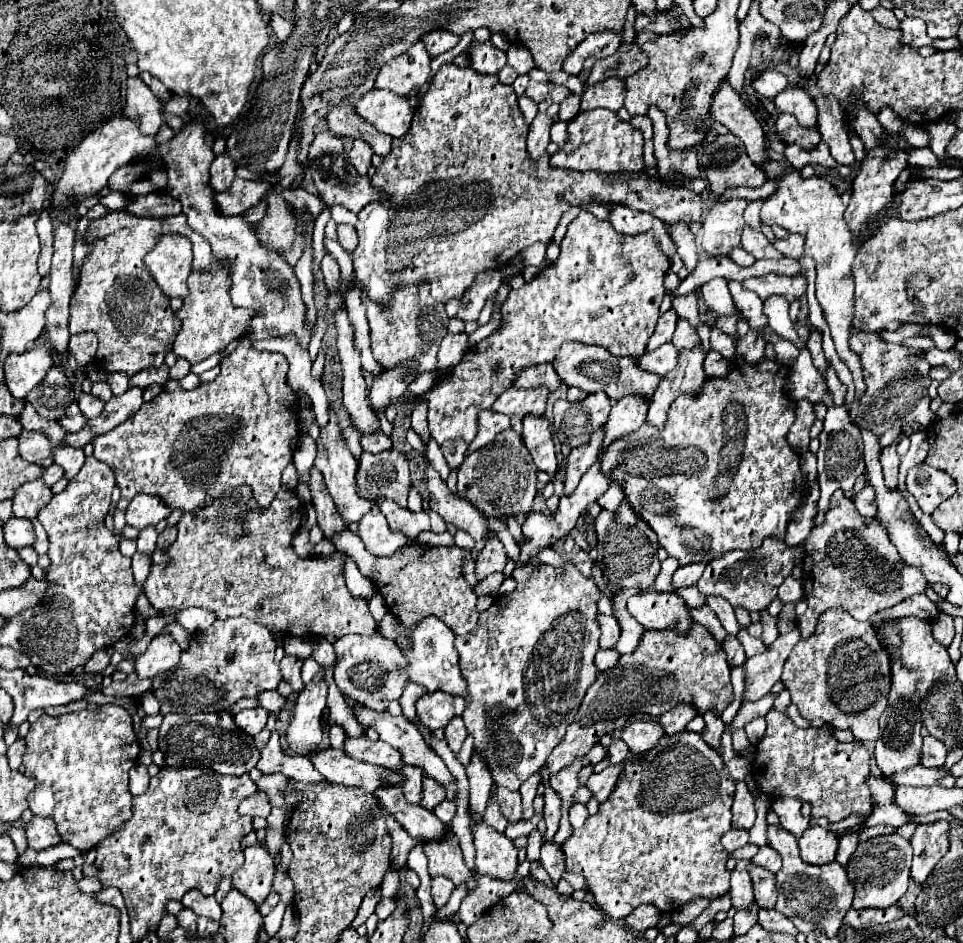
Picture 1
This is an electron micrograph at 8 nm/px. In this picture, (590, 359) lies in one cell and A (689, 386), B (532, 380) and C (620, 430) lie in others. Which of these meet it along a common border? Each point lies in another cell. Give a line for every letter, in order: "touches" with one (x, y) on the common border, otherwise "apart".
A: touches (656, 388)
B: touches (557, 373)
C: touches (630, 395)

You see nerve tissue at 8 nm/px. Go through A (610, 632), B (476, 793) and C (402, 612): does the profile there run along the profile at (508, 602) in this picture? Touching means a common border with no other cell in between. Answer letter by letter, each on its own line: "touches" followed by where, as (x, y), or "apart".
A: touches (600, 630)
B: touches (485, 766)
C: touches (470, 630)

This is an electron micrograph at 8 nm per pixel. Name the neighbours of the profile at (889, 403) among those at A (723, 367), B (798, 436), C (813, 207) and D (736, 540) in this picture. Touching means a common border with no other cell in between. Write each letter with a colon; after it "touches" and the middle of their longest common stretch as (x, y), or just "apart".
A: apart
B: apart
C: touches (861, 366)
D: apart

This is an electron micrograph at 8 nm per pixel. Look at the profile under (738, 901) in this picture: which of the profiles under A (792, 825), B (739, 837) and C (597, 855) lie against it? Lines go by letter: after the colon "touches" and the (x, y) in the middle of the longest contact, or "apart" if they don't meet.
A: apart
B: apart
C: touches (729, 882)

